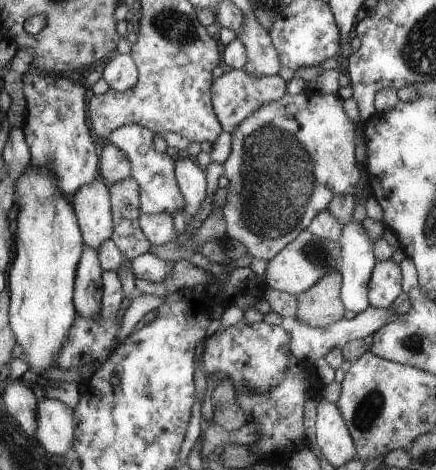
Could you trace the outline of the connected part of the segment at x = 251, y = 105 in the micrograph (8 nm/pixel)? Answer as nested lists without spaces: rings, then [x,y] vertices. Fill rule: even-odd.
[[[242,68],[228,70],[213,79],[211,97],[214,114],[218,117],[224,132],[232,133],[241,123],[260,110],[264,105],[282,98],[287,92],[287,84],[280,75],[254,76]]]

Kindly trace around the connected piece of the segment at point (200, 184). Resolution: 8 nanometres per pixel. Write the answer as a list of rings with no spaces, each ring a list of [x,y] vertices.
[[[190,158],[178,159],[177,178],[182,194],[185,196],[183,210],[186,222],[200,208],[206,198],[206,170]]]

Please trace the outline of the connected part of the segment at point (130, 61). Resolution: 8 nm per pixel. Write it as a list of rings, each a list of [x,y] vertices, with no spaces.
[[[117,53],[108,61],[102,76],[111,89],[124,92],[134,87],[139,79],[137,64],[130,54]]]

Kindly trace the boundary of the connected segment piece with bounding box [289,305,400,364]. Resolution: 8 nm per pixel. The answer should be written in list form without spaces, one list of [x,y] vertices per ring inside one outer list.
[[[370,305],[365,311],[358,313],[352,320],[345,317],[334,325],[324,328],[312,328],[307,324],[297,322],[290,334],[290,348],[292,356],[299,361],[309,361],[314,364],[320,357],[325,357],[328,351],[333,348],[341,349],[347,342],[354,339],[369,339],[382,325],[400,318],[400,314],[392,308],[377,309]]]

